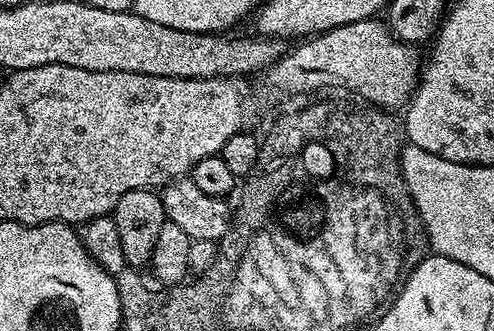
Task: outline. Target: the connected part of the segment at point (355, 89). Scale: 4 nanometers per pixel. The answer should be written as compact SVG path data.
M374 17L351 25L339 25L298 42L294 51L293 48L286 50L281 60L264 72L266 85L281 95L301 95L304 91L338 87L383 111L393 113L404 108L417 87L423 55L417 52L420 50L416 46L393 38L392 31L379 20Z

